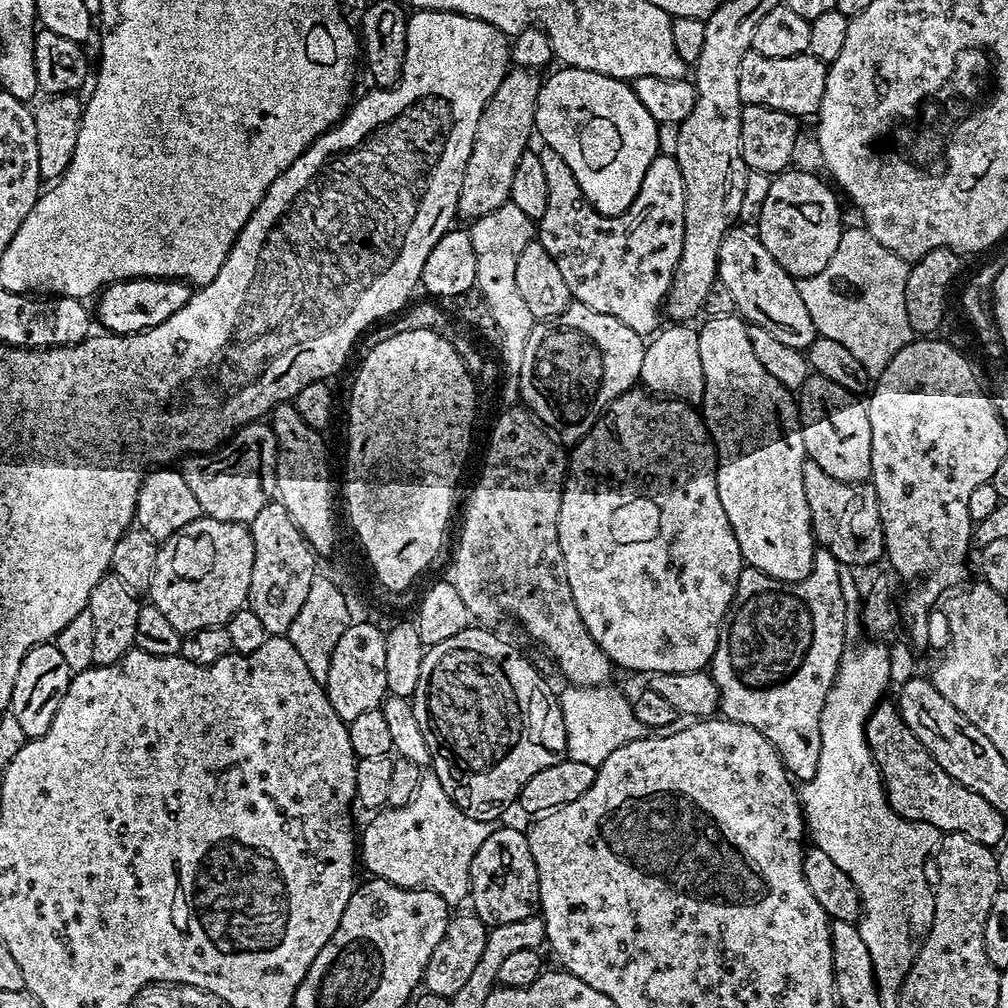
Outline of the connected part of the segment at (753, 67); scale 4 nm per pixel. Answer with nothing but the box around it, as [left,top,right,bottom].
[738,51,828,118]

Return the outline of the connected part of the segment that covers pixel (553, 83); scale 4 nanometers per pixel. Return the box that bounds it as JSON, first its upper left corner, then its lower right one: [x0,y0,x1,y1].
[535,66,661,216]

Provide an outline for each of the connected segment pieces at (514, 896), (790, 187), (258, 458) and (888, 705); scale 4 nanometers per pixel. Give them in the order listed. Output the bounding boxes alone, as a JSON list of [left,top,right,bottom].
[[468,827,540,926],[758,170,846,278],[182,422,276,526],[864,702,1006,846]]

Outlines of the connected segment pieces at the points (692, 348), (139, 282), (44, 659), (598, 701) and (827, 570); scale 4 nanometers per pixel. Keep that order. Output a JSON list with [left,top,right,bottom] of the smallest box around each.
[[639,322,706,406],[94,278,193,336],[9,642,73,738],[559,685,650,768],[710,547,850,782]]

